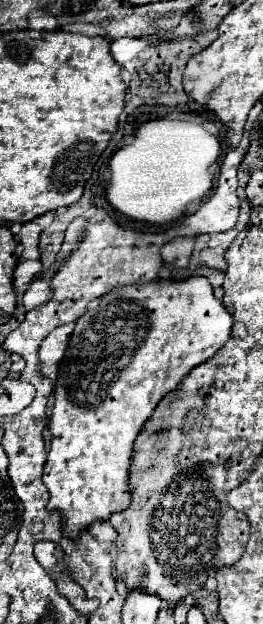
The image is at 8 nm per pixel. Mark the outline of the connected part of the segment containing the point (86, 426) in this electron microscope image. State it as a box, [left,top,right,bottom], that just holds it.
[44,277,232,541]

